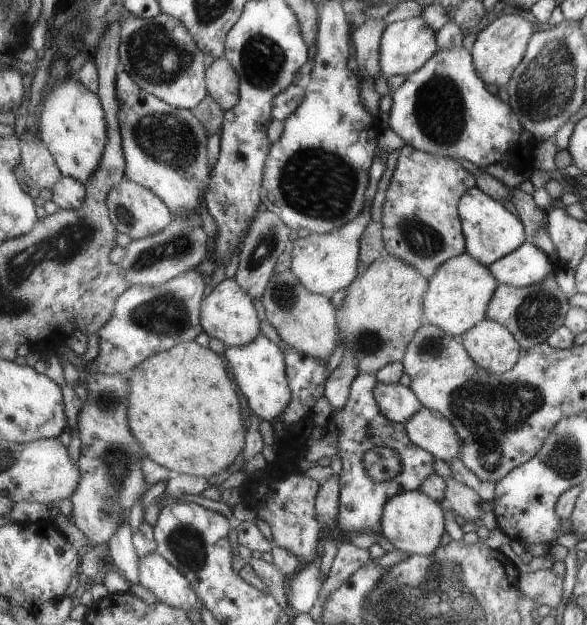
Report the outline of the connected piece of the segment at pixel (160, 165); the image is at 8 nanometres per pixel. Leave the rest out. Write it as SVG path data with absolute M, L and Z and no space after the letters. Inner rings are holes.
M119 70L117 95L121 102L119 121L126 157L126 177L152 189L172 209L175 217L199 215L210 190L213 169L207 153L205 125L190 109L169 105L144 90L129 72Z

